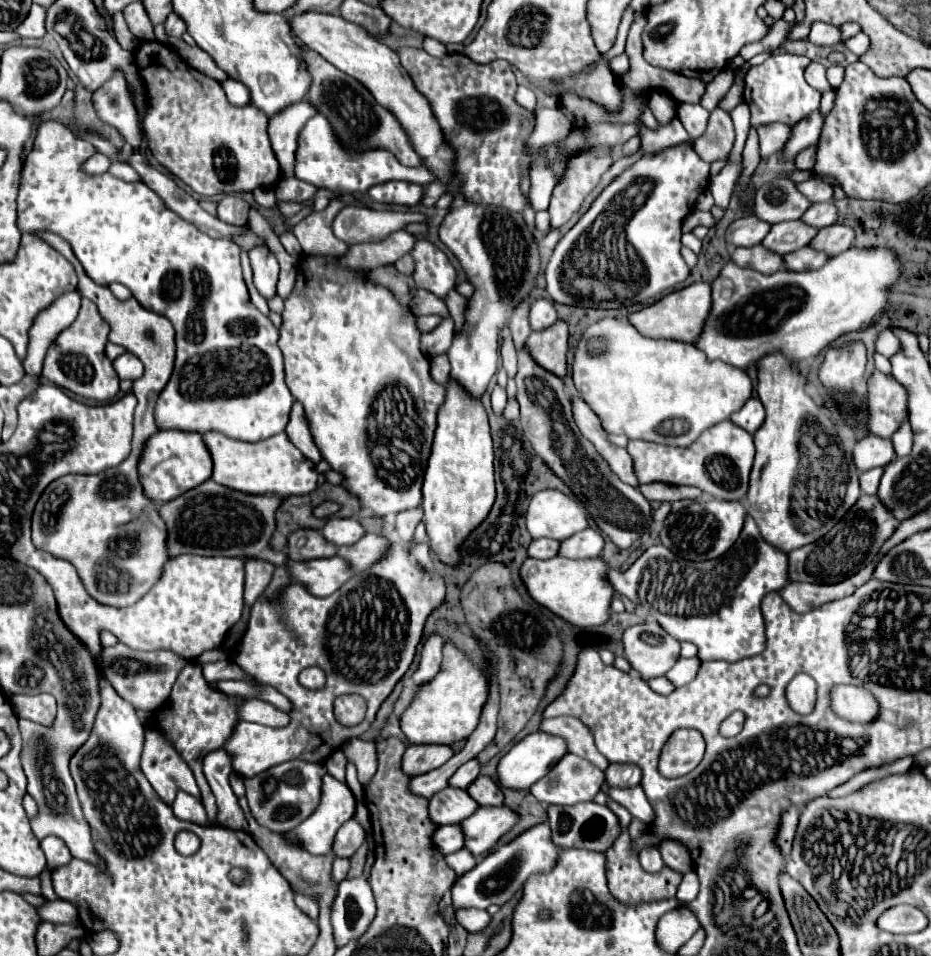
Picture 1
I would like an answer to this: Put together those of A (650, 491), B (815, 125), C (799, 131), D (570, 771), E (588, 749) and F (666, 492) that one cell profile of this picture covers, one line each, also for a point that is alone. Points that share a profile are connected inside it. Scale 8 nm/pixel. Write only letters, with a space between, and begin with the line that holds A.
A F
B C
D
E

